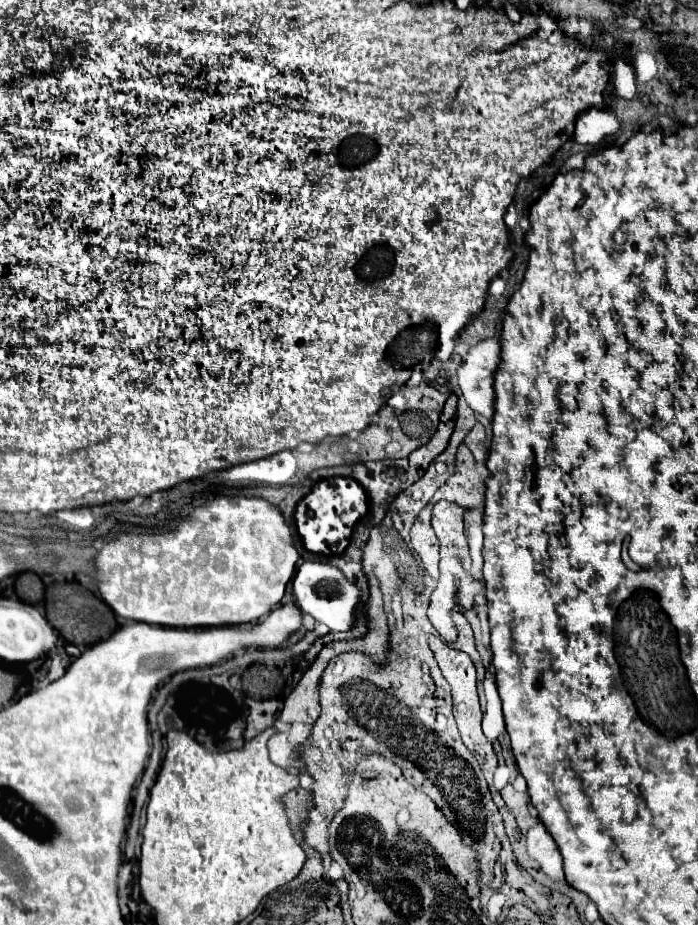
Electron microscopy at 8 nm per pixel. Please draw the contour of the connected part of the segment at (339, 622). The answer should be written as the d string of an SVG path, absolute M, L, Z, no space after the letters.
M305 560L299 566L297 578L293 578L293 592L299 608L305 614L311 614L317 622L327 624L331 630L347 632L355 626L357 608L363 600L363 592L335 564L329 564L327 560Z

